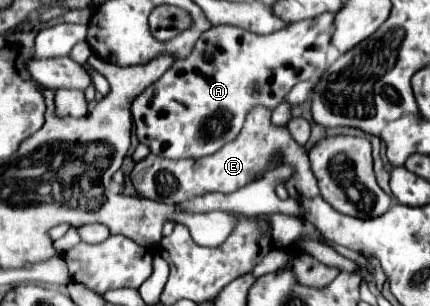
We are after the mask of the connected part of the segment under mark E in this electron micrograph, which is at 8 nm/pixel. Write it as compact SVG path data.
M255 107L253 111L249 111L241 133L229 145L223 145L217 153L209 157L169 161L167 157L155 157L153 153L149 153L145 159L135 163L131 171L131 183L141 197L161 201L161 203L183 203L211 191L231 193L235 189L249 185L253 177L265 165L269 165L275 151L281 151L281 159L285 165L289 163L295 167L295 175L289 181L285 181L289 195L299 201L317 197L319 189L317 189L315 175L309 171L309 157L305 149L293 141L287 127L271 125L271 111L265 107Z

